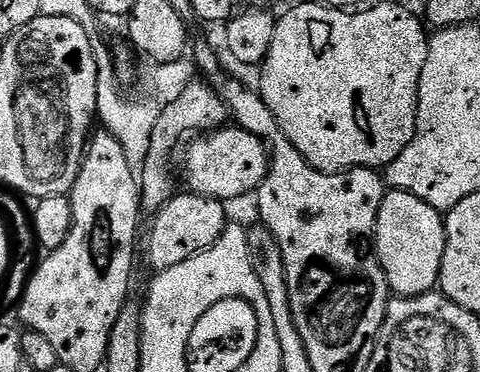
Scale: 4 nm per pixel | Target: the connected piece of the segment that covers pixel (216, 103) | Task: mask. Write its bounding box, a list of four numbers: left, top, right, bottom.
[139,80,226,211]

